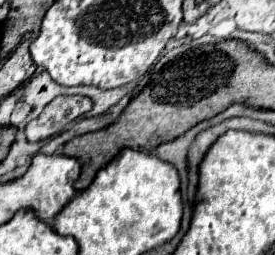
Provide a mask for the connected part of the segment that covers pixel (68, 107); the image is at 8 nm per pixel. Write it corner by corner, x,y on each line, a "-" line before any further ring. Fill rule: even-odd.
80,95
52,99
44,107
44,111
40,113
38,119
34,119
26,125
26,139
30,143
38,143
38,141
52,137
54,133
64,131
74,119
88,113
92,109
92,105
94,103
90,97
80,97

